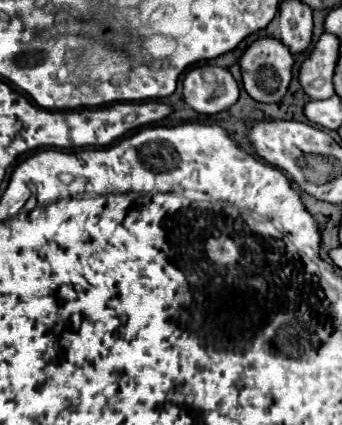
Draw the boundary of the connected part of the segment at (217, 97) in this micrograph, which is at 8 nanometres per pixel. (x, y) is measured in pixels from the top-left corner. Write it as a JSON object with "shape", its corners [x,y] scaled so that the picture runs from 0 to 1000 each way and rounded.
{"shape":[[[591,148],[538,181],[538,238],[579,266],[637,266],[696,233],[696,195],[655,158]]]}

